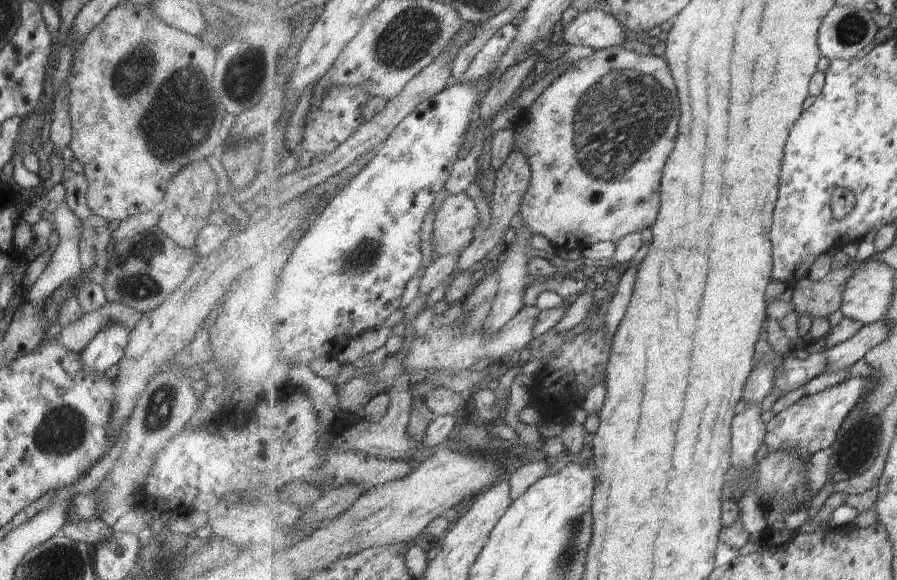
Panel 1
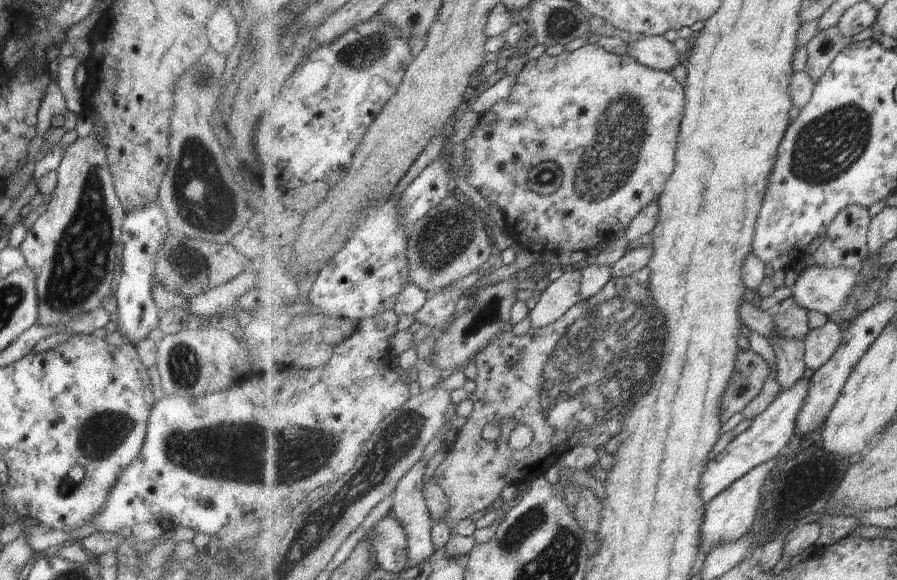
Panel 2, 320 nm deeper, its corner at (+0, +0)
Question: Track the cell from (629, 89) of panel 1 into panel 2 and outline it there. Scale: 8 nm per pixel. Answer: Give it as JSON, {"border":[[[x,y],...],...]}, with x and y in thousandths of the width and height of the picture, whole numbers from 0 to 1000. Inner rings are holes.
{"border":[[[653,76],[638,90],[629,88],[618,98],[605,93],[598,103],[591,103],[584,121],[577,129],[577,136],[569,164],[551,179],[548,186],[535,197],[535,209],[517,245],[517,276],[522,291],[518,305],[547,353],[555,355],[563,378],[560,397],[566,409],[580,422],[581,429],[601,438],[619,438],[623,431],[632,434],[657,434],[661,438],[674,417],[688,400],[698,400],[706,379],[715,367],[717,359],[736,345],[741,321],[753,297],[753,262],[759,228],[759,210],[764,203],[764,155],[755,141],[755,134],[747,122],[731,121],[717,110],[712,110],[706,97],[690,95],[677,90],[668,76]],[[603,279],[619,279],[628,297],[628,319],[621,331],[612,336],[601,336],[588,321],[588,297],[594,286]]]}

